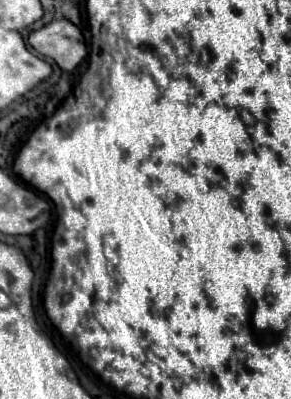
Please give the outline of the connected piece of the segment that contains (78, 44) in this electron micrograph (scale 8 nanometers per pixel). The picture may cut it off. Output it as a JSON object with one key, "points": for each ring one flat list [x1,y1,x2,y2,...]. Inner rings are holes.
{"points":[[65,17,53,19,49,25,33,31,29,43,37,53,53,59,63,71,73,71,87,55,83,33]]}

